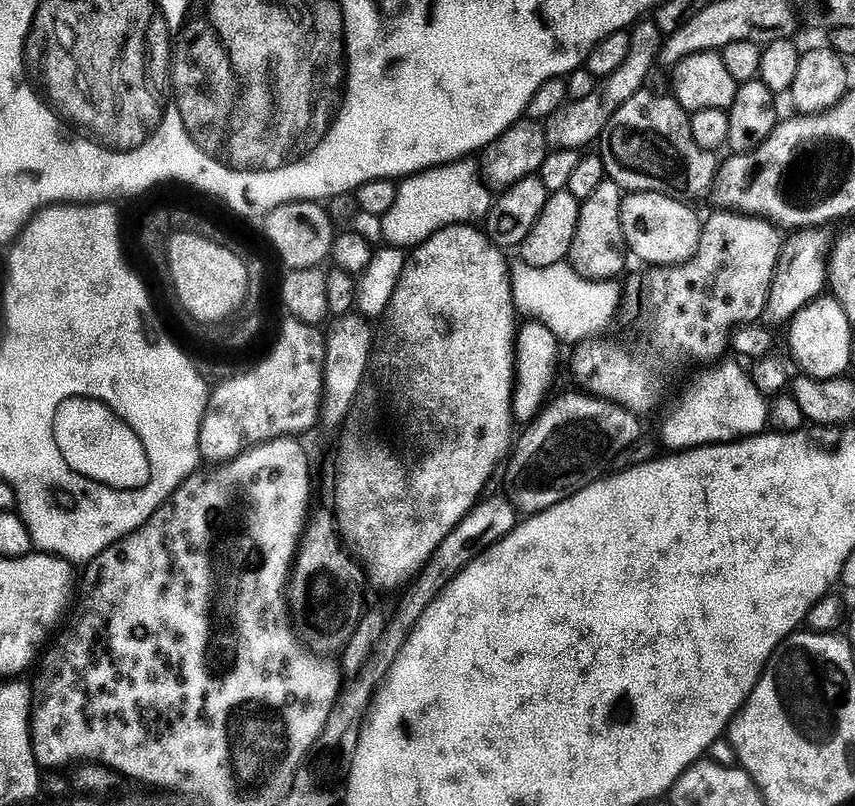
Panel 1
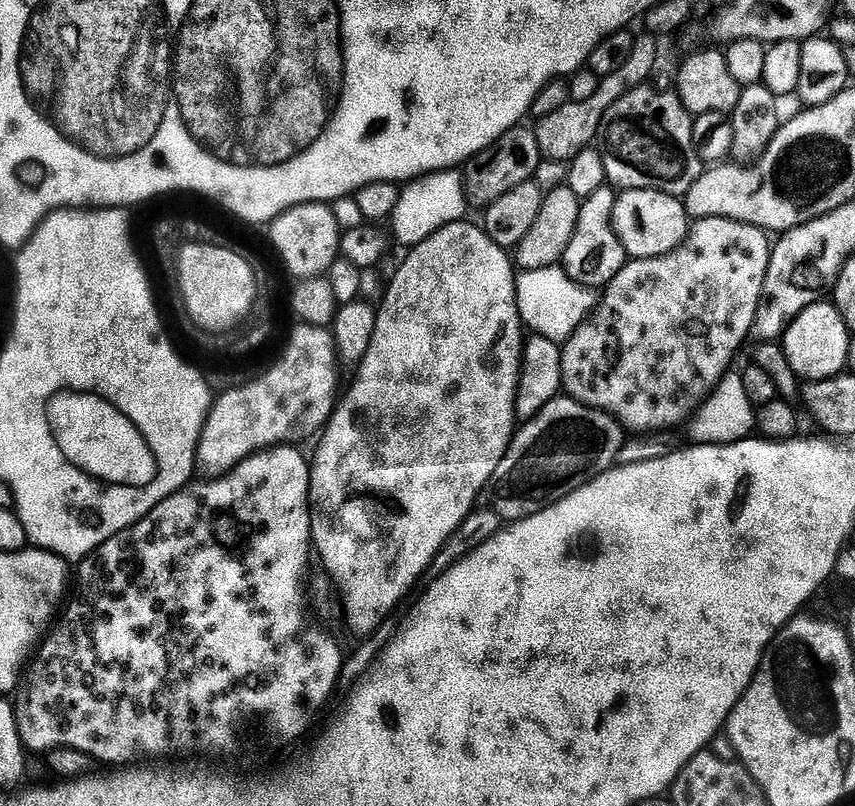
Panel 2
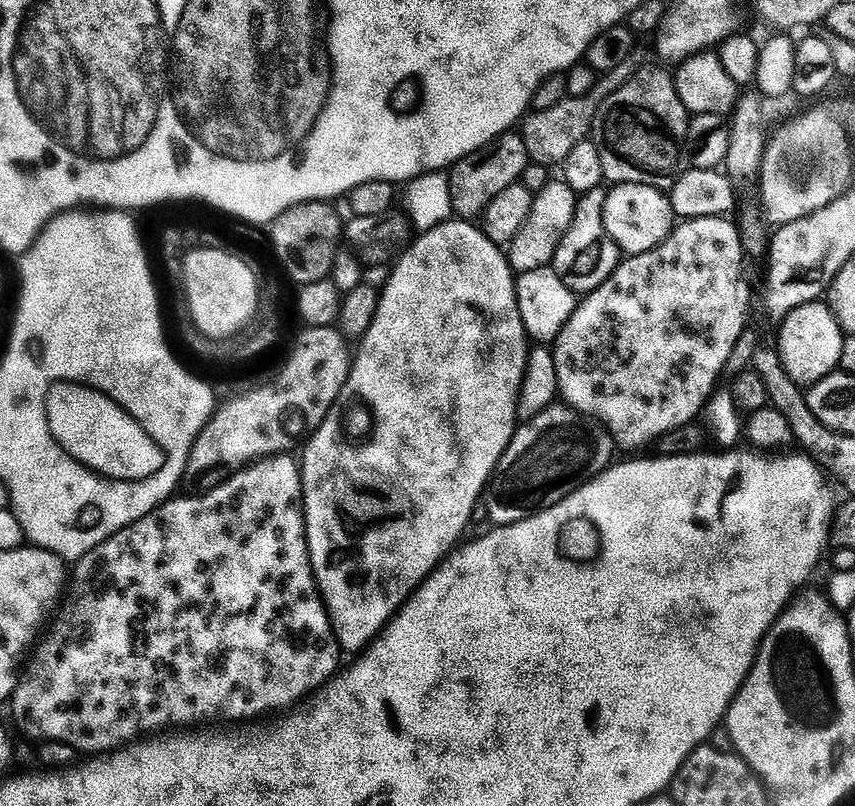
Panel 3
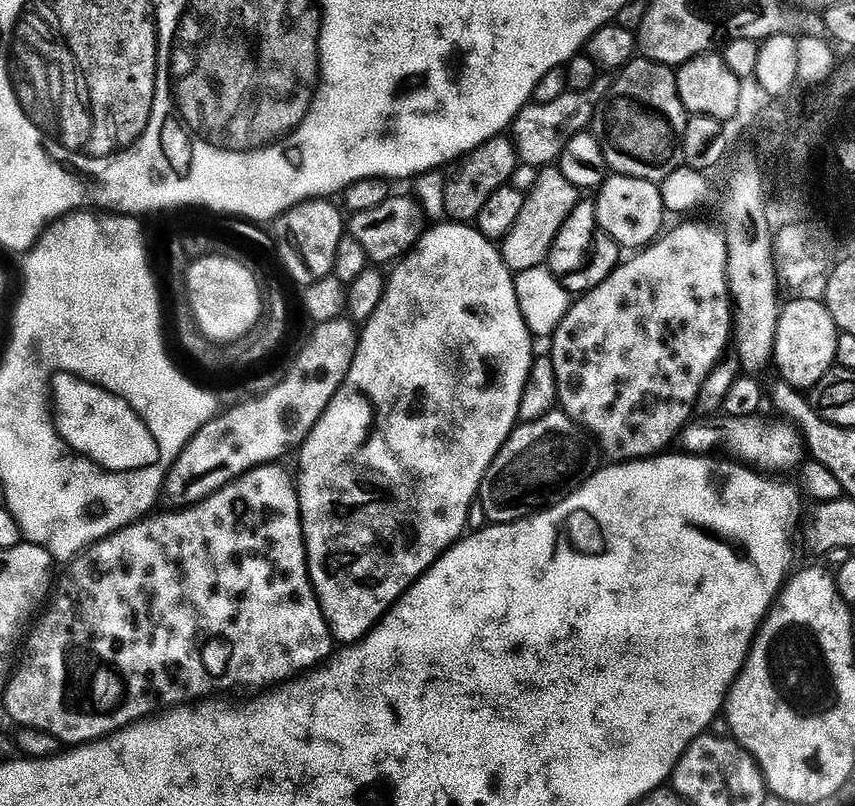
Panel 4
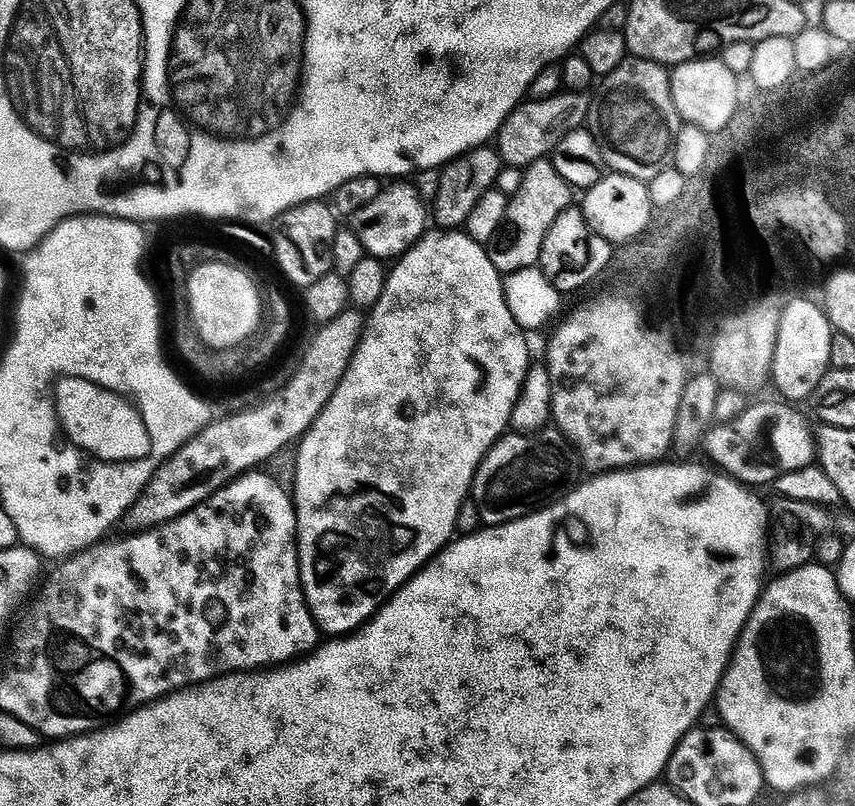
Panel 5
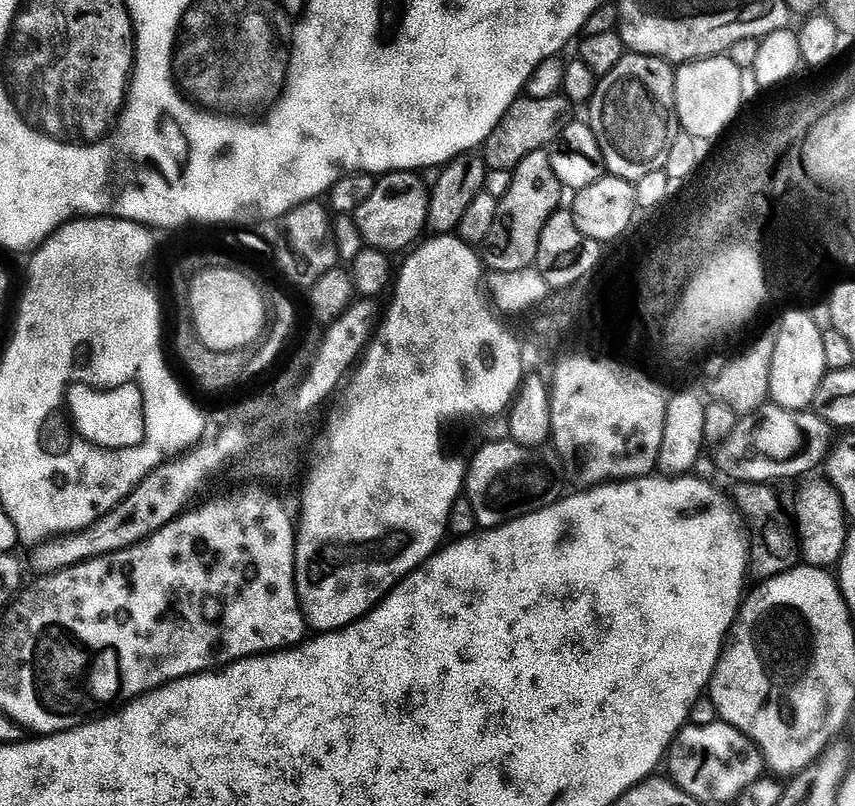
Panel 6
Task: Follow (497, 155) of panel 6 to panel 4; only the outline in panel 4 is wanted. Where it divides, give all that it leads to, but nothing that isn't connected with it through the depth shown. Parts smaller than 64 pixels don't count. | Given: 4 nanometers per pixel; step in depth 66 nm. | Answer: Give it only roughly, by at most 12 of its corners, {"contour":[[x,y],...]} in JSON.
{"contour":[[612,80],[529,102],[510,125],[521,164],[555,165]]}

